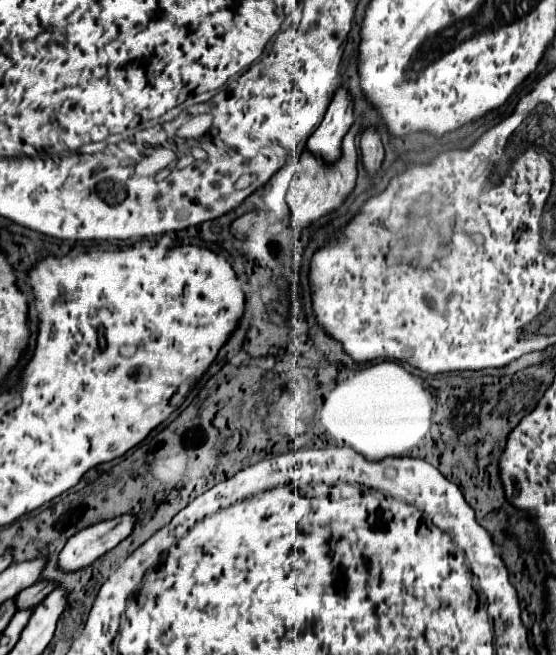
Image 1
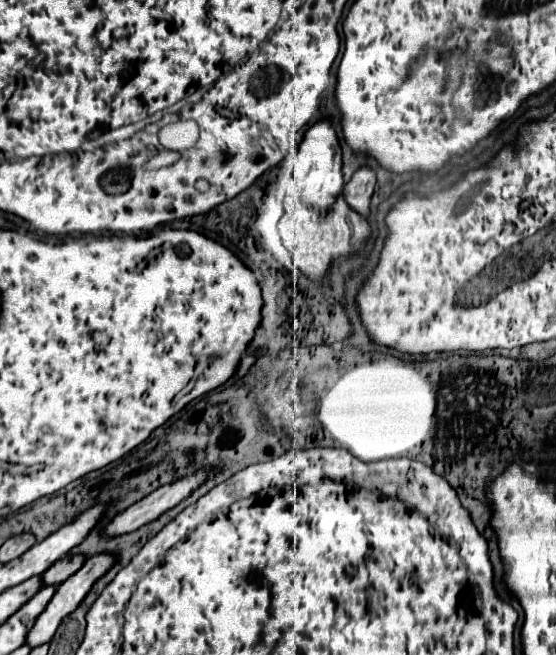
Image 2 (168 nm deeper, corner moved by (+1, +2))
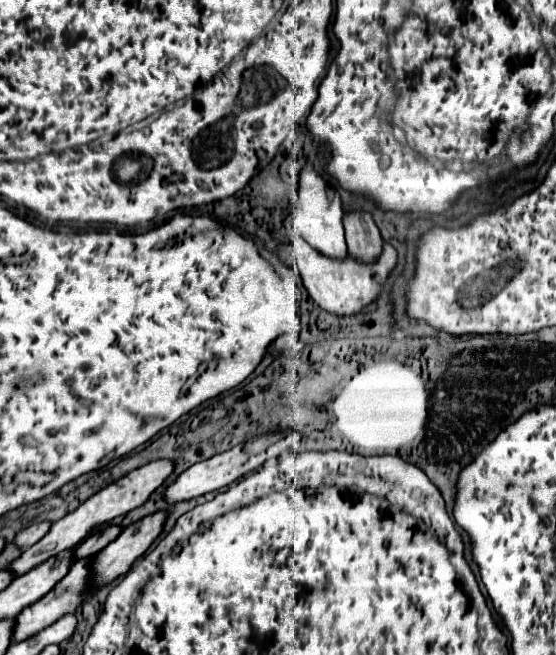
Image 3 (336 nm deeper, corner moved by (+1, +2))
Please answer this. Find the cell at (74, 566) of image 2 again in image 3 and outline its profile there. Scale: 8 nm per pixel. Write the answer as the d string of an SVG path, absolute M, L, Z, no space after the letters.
M108 525L108 527L100 529L100 531L96 531L94 535L90 535L88 539L84 539L84 541L76 547L76 551L74 551L76 559L96 555L96 553L102 551L108 543L112 543L120 533L122 533L122 527L120 527L120 525Z

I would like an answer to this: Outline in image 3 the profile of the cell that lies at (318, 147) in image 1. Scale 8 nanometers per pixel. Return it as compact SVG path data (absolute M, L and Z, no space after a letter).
M306 163L300 171L300 185L298 185L298 199L294 201L294 223L302 237L322 255L328 255L332 259L346 259L346 241L344 241L344 225L342 225L342 201L338 191L334 191L322 175L316 171L314 165Z

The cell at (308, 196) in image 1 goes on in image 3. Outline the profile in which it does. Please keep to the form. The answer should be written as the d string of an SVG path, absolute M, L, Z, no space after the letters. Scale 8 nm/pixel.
M292 231L290 235L290 249L292 249L292 263L298 267L304 287L308 289L310 297L320 305L320 309L336 315L336 317L354 317L360 315L370 303L374 303L382 291L382 285L386 283L388 275L394 271L398 263L396 249L390 243L384 243L384 251L376 263L362 265L354 261L352 257L346 257L342 261L324 257L316 249L312 249L298 231Z

